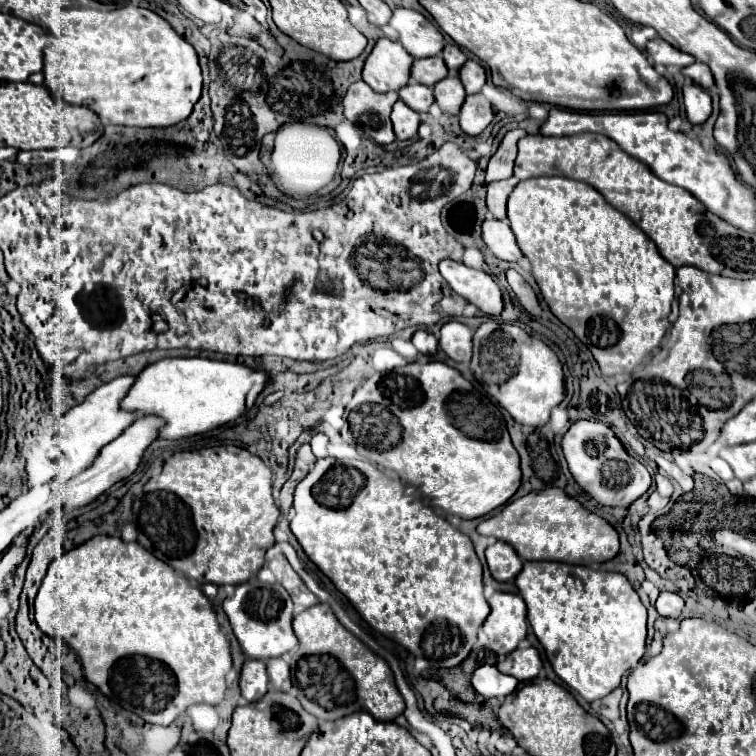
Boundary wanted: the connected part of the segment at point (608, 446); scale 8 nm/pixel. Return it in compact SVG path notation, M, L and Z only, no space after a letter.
M576 421L562 439L562 451L576 483L602 505L628 507L644 495L652 483L646 467L636 457L626 453L614 431L604 423Z

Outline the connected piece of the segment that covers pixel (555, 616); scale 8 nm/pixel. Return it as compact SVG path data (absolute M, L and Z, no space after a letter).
M526 561L514 583L526 601L528 621L534 635L546 649L556 675L576 689L588 703L614 691L620 685L622 675L642 659L646 647L646 607L622 573L602 569L596 571L590 567L556 561Z

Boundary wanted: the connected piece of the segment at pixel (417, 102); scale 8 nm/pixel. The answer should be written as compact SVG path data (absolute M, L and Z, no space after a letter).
M408 83L404 85L400 91L398 91L400 99L412 107L414 111L418 113L426 113L428 107L434 103L434 95L432 95L432 89L426 87L426 85L420 85L420 83Z

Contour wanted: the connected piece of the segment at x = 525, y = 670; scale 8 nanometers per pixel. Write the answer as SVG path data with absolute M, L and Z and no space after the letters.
M534 647L514 649L498 665L498 669L502 673L508 673L508 675L516 677L518 681L530 681L530 679L534 679L540 673L542 661L540 661L540 655L538 655L538 651Z

